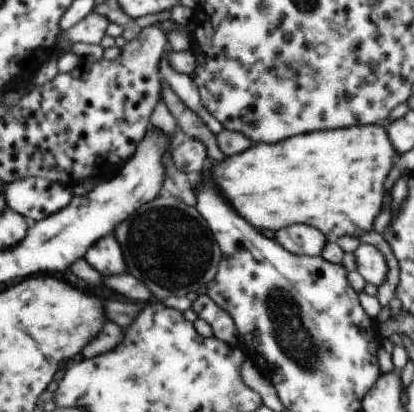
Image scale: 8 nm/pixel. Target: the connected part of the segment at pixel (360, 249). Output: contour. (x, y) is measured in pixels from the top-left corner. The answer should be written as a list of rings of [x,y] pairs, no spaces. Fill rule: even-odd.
[[[361,242],[353,254],[356,270],[363,276],[365,282],[377,287],[383,284],[387,276],[387,263],[383,253],[374,245]]]

